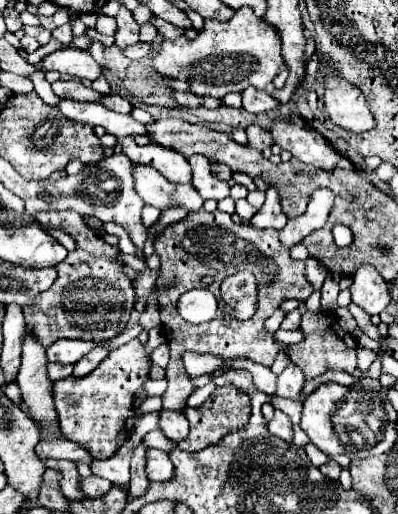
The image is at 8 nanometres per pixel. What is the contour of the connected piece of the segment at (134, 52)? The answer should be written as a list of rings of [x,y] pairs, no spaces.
[[[136,43],[136,45],[128,47],[128,49],[124,49],[122,53],[128,59],[142,59],[142,57],[146,57],[146,55],[152,53],[152,45],[148,45],[148,43]]]

